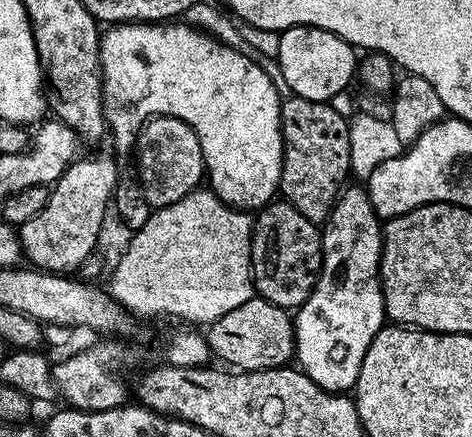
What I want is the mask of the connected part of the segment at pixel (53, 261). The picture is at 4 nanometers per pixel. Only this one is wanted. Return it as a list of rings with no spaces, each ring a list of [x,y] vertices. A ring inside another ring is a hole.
[[[108,157],[77,159],[51,186],[48,202],[34,219],[19,226],[20,247],[25,258],[41,271],[57,275],[71,274],[97,252],[96,240],[102,226],[104,209],[118,188],[116,165]]]

